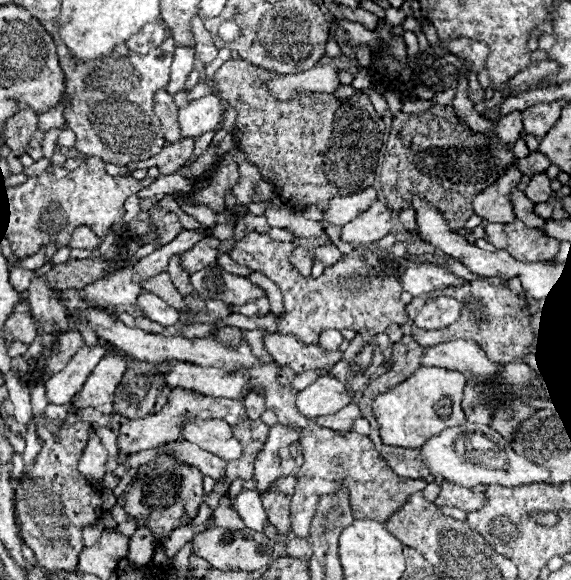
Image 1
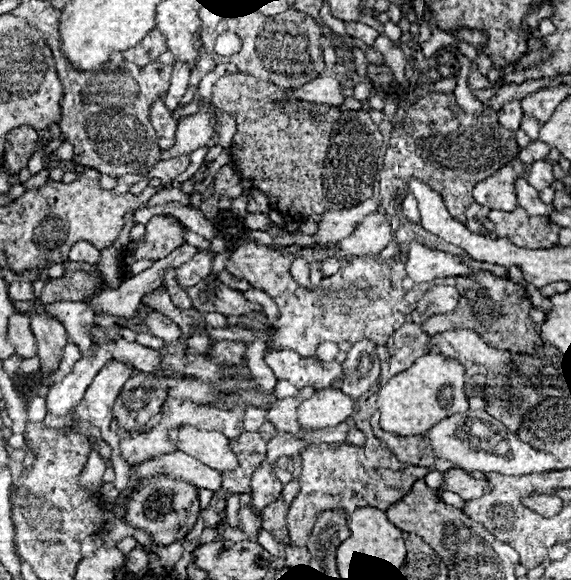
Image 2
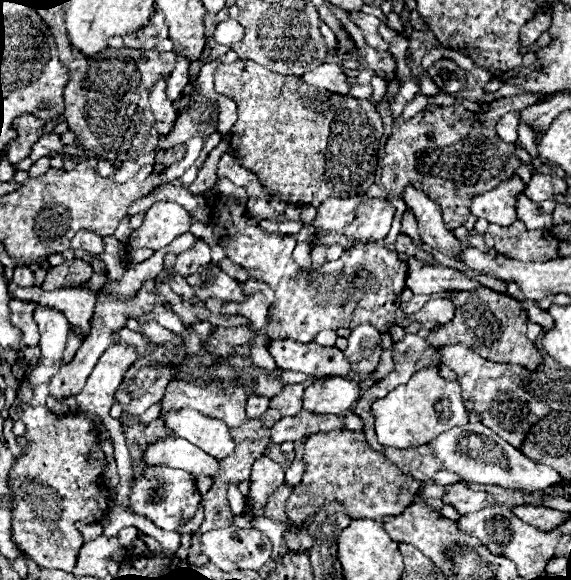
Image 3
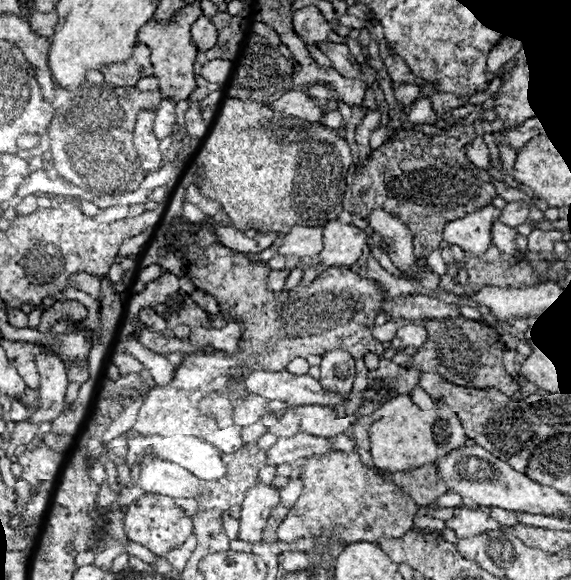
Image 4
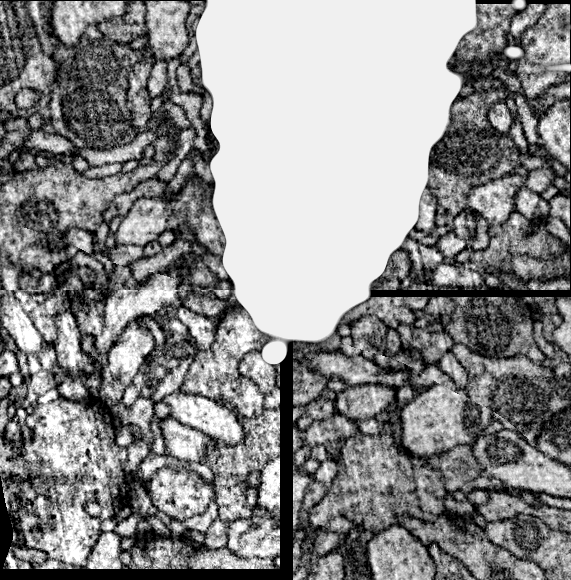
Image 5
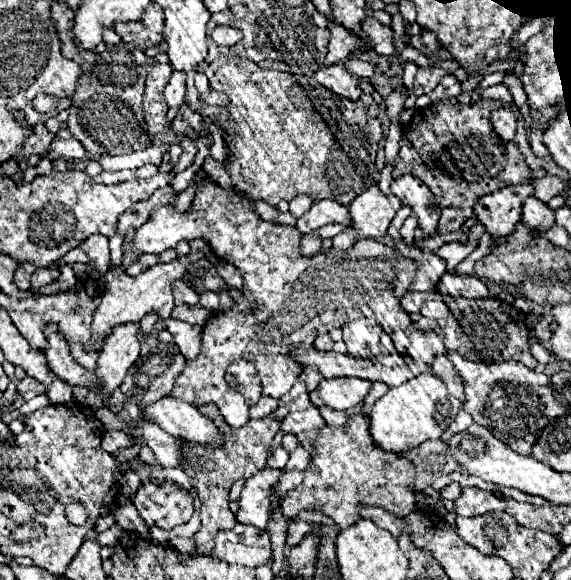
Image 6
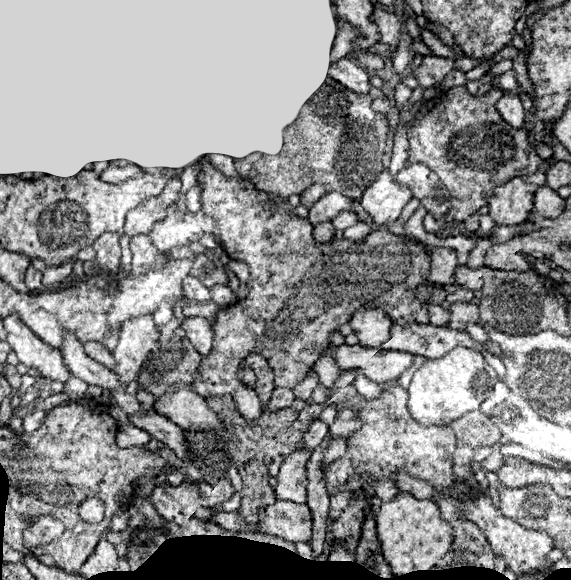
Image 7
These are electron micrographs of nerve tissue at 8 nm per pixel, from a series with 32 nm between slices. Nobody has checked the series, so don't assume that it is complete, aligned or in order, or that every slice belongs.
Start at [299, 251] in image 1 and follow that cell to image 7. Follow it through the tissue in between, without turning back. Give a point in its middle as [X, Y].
[323, 234]

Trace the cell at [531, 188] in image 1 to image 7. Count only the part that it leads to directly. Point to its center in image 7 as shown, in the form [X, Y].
[564, 174]

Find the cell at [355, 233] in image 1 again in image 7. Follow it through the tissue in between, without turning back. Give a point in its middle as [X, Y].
[384, 201]

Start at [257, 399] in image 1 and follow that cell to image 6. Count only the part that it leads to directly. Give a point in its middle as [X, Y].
[268, 405]

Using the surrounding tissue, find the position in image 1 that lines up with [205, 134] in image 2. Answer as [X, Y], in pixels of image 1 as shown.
[207, 121]

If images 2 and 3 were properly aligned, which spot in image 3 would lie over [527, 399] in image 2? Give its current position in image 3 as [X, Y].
[525, 412]

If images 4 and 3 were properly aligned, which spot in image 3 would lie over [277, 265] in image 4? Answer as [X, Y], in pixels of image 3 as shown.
[306, 237]

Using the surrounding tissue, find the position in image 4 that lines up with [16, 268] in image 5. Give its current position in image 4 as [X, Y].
[4, 303]

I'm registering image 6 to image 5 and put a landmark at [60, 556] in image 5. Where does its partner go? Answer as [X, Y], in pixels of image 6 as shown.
[43, 562]

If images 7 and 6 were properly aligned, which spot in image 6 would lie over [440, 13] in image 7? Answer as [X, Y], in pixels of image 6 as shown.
[434, 23]

